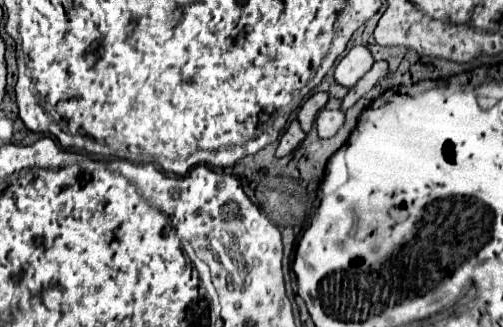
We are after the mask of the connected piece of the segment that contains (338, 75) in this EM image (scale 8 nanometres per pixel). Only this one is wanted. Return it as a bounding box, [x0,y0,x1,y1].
[335,46,373,88]

